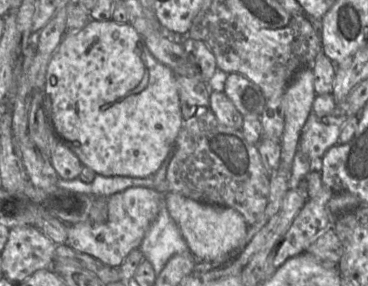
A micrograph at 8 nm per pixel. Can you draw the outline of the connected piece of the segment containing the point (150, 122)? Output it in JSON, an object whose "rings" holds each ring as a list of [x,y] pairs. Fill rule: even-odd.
{"rings":[[[91,19],[83,29],[74,34],[64,36],[47,66],[43,95],[47,126],[50,127],[55,139],[68,147],[79,158],[83,166],[102,176],[145,178],[154,175],[169,152],[174,148],[175,140],[183,123],[176,75],[168,66],[161,64],[154,58],[147,48],[144,39],[129,22],[117,23],[112,19],[106,21]]]}

